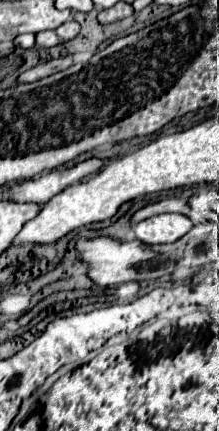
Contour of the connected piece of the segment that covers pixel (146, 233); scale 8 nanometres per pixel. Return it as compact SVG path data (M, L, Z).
M159 214L139 222L133 230L137 240L145 244L171 244L193 228L191 220L181 214Z

